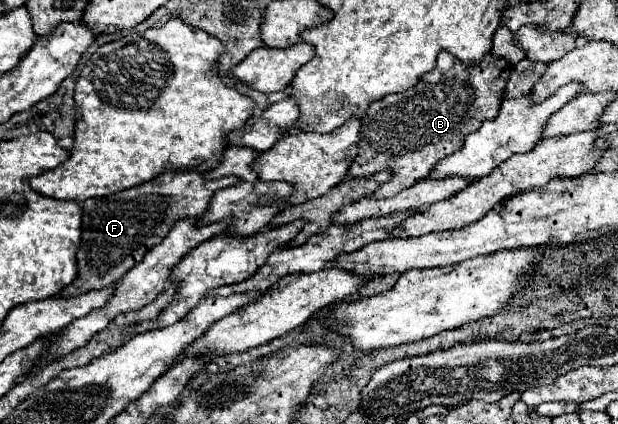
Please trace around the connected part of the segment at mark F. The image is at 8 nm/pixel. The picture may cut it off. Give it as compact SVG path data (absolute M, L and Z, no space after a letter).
M175 171L159 175L137 187L113 193L109 197L87 199L81 203L81 245L77 251L77 277L55 297L83 295L93 289L115 285L133 265L143 261L143 255L161 243L173 223L187 217L201 217L209 207L215 191L239 183L237 177L221 177L205 181L195 171Z

